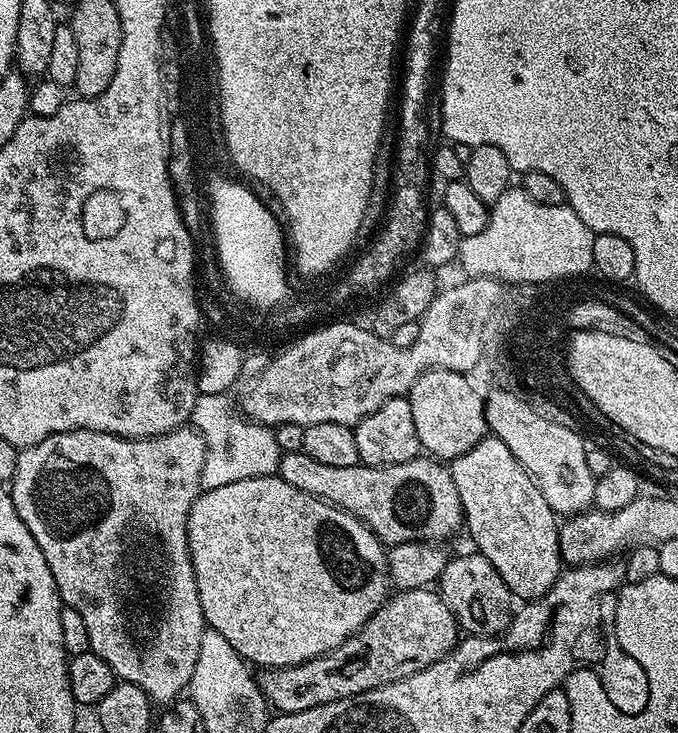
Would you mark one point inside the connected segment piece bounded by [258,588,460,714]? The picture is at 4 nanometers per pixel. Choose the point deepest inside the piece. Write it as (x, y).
(415, 628)

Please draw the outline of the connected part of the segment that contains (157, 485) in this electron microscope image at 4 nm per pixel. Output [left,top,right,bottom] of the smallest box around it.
[10,426,206,706]

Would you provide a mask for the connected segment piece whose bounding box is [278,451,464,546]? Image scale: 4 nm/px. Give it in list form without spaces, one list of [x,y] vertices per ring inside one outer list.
[[[304,451],[285,452],[280,458],[278,474],[290,482],[290,486],[298,486],[298,490],[346,510],[367,524],[369,530],[388,546],[415,540],[444,542],[459,528],[461,531],[464,524],[458,486],[454,486],[451,471],[435,458],[417,458],[398,462],[398,466],[372,468],[361,463],[326,466]]]

